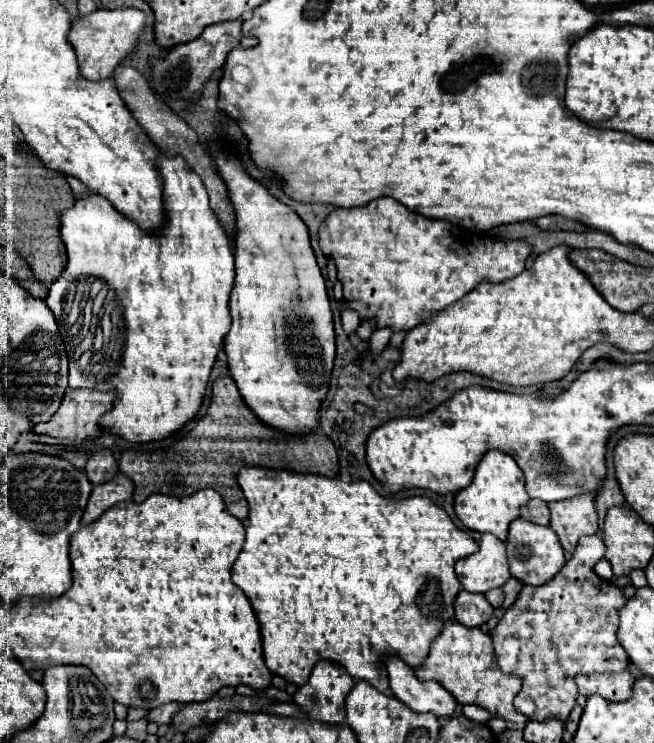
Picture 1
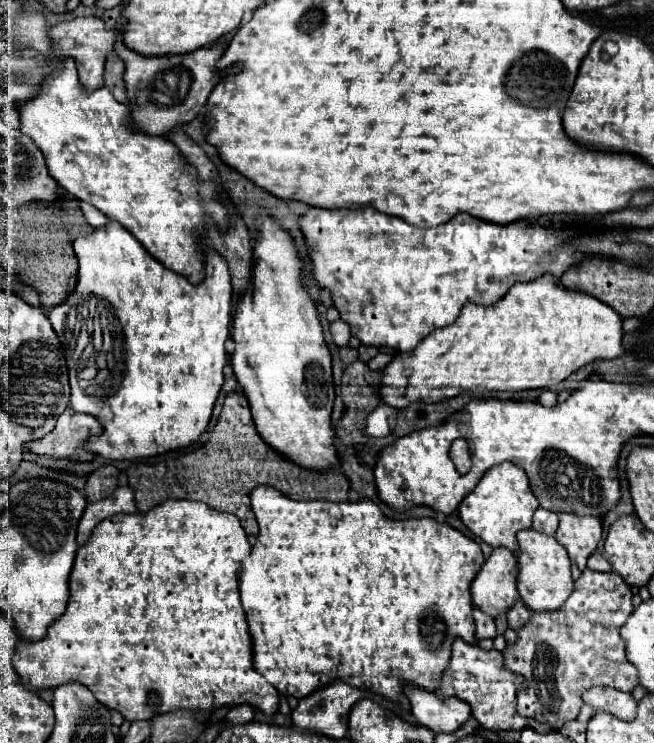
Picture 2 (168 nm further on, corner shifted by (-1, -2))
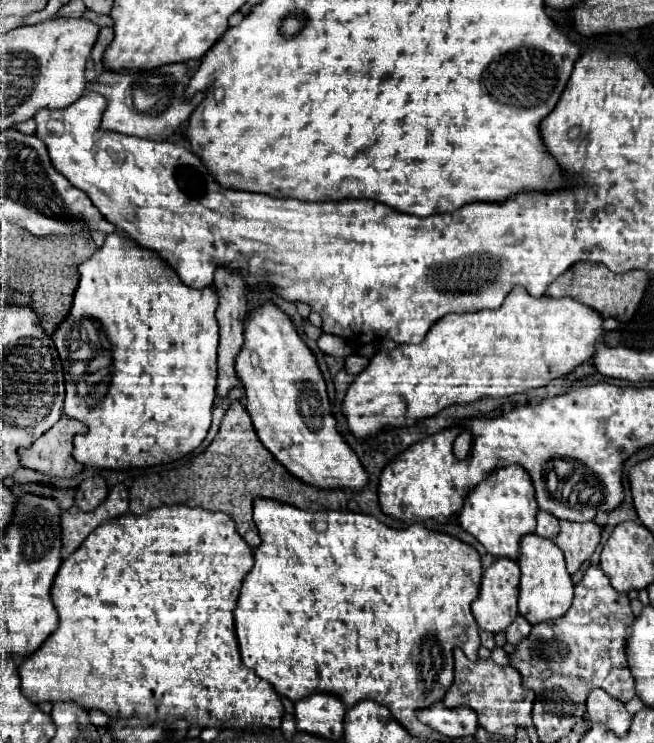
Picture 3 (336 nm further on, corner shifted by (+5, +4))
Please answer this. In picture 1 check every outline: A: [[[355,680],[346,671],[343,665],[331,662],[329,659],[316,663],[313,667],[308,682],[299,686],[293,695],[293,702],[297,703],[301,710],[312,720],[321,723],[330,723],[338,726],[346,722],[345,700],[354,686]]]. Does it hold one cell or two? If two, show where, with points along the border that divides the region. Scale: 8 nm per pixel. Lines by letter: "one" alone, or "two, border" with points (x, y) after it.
A: one

